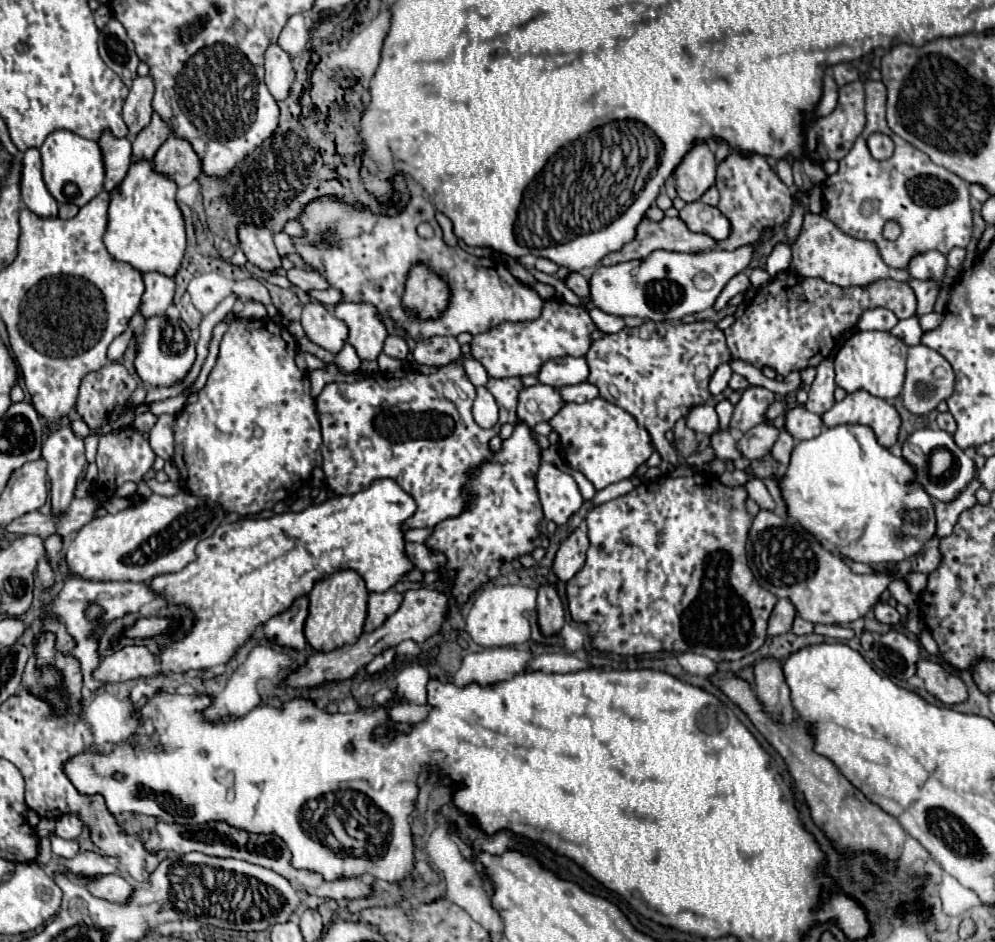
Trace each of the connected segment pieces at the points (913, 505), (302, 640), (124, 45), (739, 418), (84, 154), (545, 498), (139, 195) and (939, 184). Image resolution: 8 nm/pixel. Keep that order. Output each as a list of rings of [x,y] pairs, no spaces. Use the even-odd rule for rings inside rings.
[[[862,425],[828,427],[818,437],[796,443],[778,487],[782,491],[788,517],[810,531],[830,553],[842,555],[850,561],[870,565],[902,563],[916,555],[930,539],[934,539],[936,533],[932,499],[918,483],[914,483],[914,467],[906,463],[906,459],[894,457],[886,447],[878,445],[874,433]]]
[[[300,597],[286,613],[272,617],[264,625],[266,639],[274,645],[302,651],[306,647],[306,637],[302,629],[306,615],[308,615],[308,597]]]
[[[110,19],[106,29],[100,31],[98,47],[102,61],[124,81],[126,87],[130,87],[130,81],[136,77],[138,55],[134,51],[134,43],[128,39],[124,27],[116,19]]]
[[[748,387],[746,391],[742,391],[740,401],[734,405],[734,415],[732,415],[730,427],[734,431],[746,433],[756,425],[768,423],[766,411],[774,403],[774,399],[776,399],[776,395],[764,387]]]
[[[54,131],[40,147],[40,153],[44,183],[58,203],[74,203],[82,207],[102,191],[104,163],[96,141],[74,135],[72,131]]]
[[[544,461],[540,463],[536,473],[536,491],[544,509],[544,517],[554,521],[556,525],[564,525],[584,501],[572,475]]]
[[[138,161],[128,169],[118,191],[110,191],[108,229],[104,245],[114,261],[130,263],[140,273],[158,271],[174,277],[186,249],[184,219],[176,205],[176,183],[152,171],[152,161]]]
[[[882,81],[866,83],[866,127],[848,155],[838,161],[838,171],[822,183],[822,193],[826,217],[842,233],[876,243],[880,257],[890,267],[906,269],[914,255],[930,249],[946,255],[952,247],[966,247],[972,237],[968,183],[952,171],[932,163],[926,153],[890,131],[886,125],[886,87]],[[876,131],[886,133],[896,145],[894,155],[886,161],[874,159],[868,151],[866,139]],[[888,219],[902,225],[902,233],[896,241],[882,237],[882,227]]]

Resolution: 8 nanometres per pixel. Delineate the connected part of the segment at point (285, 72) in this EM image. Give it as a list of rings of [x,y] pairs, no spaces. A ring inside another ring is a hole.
[[[270,45],[266,49],[266,77],[264,83],[272,97],[276,101],[282,101],[290,93],[290,85],[294,81],[294,69],[292,69],[292,59],[286,51],[282,51],[278,45]]]

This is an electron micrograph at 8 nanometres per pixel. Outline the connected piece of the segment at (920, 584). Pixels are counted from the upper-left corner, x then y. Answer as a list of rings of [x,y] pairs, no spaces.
[[[909,572],[905,580],[907,586],[913,593],[921,593],[926,588],[927,576],[922,573]]]

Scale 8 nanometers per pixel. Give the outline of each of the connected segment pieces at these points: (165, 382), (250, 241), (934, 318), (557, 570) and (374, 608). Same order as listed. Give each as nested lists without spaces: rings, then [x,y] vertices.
[[[150,317],[144,325],[144,333],[136,341],[136,371],[140,379],[154,387],[172,387],[182,381],[196,361],[194,339],[190,327],[180,321],[170,321],[168,317]]]
[[[238,227],[238,241],[250,263],[258,265],[264,271],[274,271],[280,267],[280,255],[272,243],[272,231],[266,231],[266,227]]]
[[[926,313],[926,315],[922,315],[922,317],[918,319],[918,323],[920,323],[922,331],[932,331],[932,329],[936,329],[936,327],[942,323],[942,314]]]
[[[578,527],[576,531],[570,533],[568,539],[562,541],[552,567],[554,575],[564,583],[570,581],[584,567],[586,551],[588,551],[588,535],[584,527]]]
[[[392,589],[384,591],[384,593],[370,593],[364,633],[370,633],[370,631],[382,627],[382,623],[400,607],[400,603],[402,603],[402,595]]]

